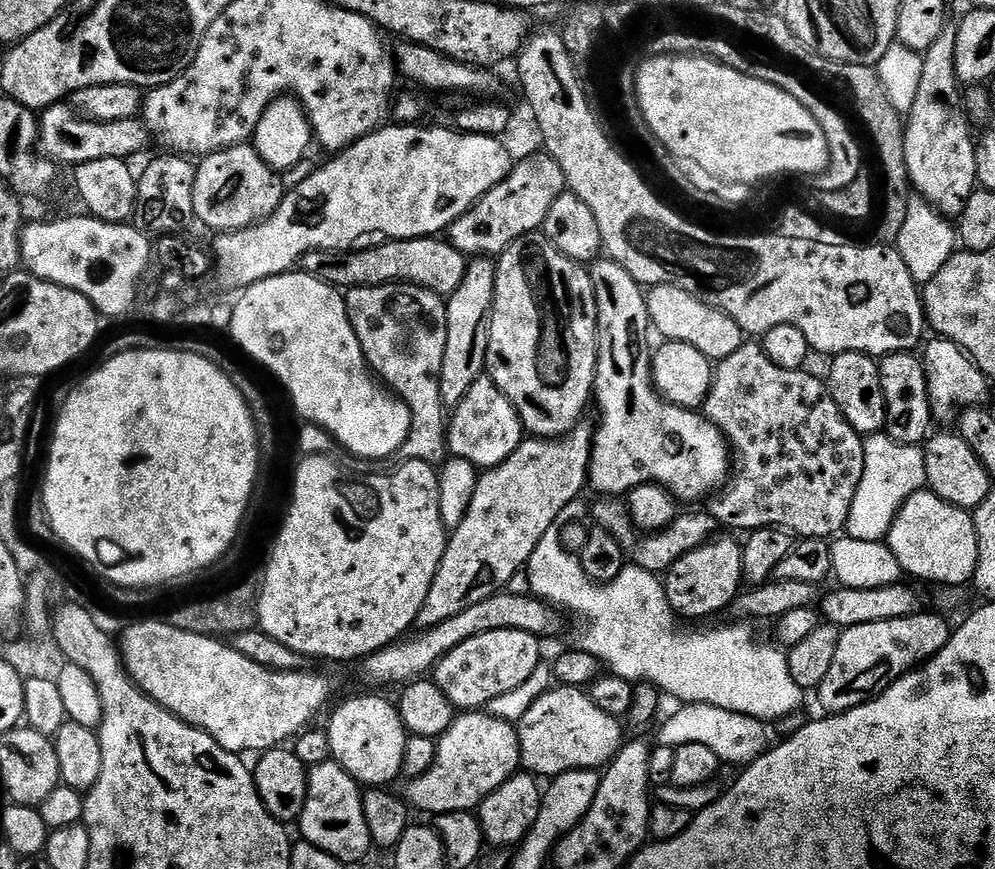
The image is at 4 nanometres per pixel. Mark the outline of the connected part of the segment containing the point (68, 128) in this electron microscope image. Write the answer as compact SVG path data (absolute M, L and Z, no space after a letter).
M69 103L52 104L43 109L39 121L41 151L55 163L77 166L98 159L129 159L140 153L150 141L147 125L141 119L120 119L118 122L100 122L81 118Z

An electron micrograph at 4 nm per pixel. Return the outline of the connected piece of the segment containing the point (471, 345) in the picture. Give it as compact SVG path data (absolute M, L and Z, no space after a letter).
M475 257L468 263L462 285L447 299L446 350L443 351L443 364L438 376L439 392L445 407L457 407L475 380L485 373L488 360L487 320L492 311L495 285L496 264L487 257Z

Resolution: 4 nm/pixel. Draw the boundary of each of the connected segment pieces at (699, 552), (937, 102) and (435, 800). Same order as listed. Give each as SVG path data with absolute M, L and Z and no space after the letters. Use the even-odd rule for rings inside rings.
M728 536L718 539L712 538L700 548L678 558L667 571L668 601L677 617L708 616L711 612L722 611L724 607L725 611L741 591L740 579L746 573L741 541L731 540Z
M945 23L942 34L934 38L934 46L922 53L922 78L918 82L918 94L914 94L914 106L906 113L904 130L906 166L911 187L915 191L917 188L920 191L917 193L945 218L960 217L978 188L976 144L968 129L969 117L961 107L962 85L954 66L956 29L955 23Z
M484 710L465 711L457 715L452 725L439 737L436 757L430 770L426 770L417 780L407 785L409 788L406 800L413 809L421 808L424 812L432 812L431 814L472 812L479 809L480 803L494 790L498 790L498 786L517 775L520 767L520 733L517 725L490 716Z

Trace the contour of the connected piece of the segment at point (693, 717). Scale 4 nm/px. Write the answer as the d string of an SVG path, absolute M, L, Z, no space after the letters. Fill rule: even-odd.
M708 703L684 704L661 728L657 743L677 749L682 745L698 744L714 750L721 763L747 766L764 754L767 749L765 723L736 711L722 710Z

